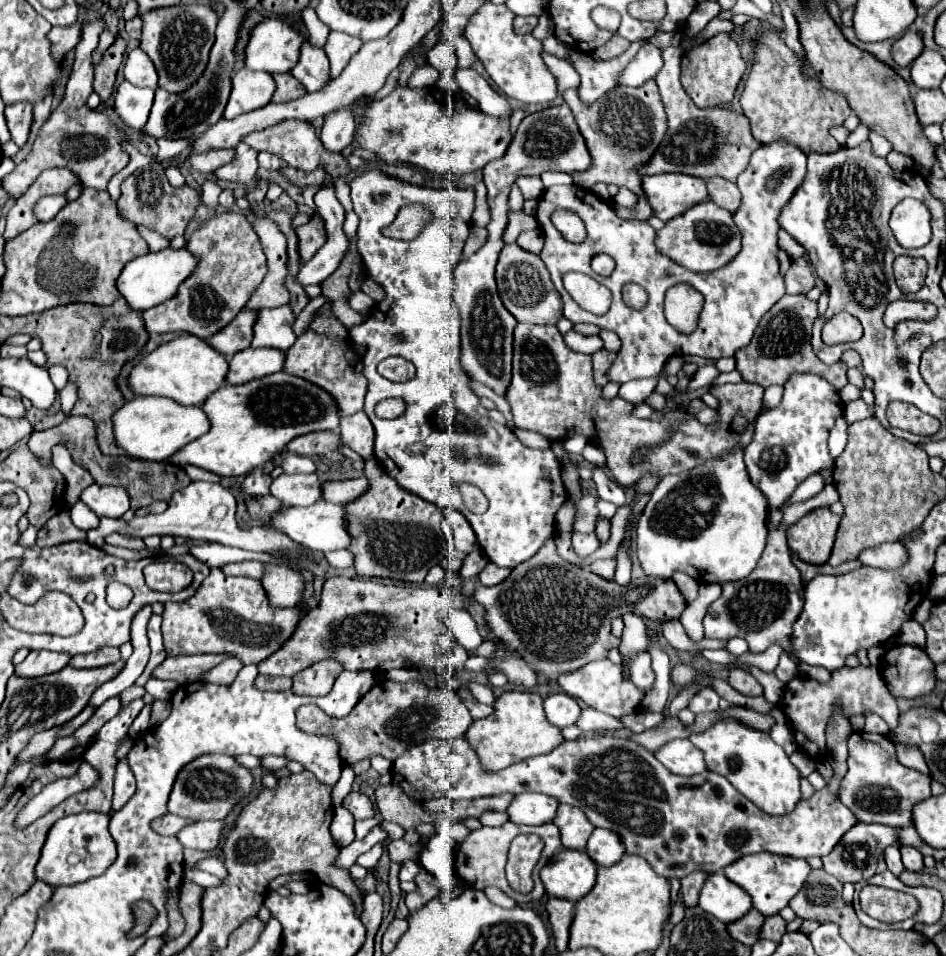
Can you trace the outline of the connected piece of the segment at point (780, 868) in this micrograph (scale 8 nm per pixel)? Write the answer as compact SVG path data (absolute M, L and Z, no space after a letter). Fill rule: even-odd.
M768 852L742 856L738 862L732 862L730 866L724 868L726 878L730 882L742 886L750 894L752 906L764 916L774 916L784 906L788 906L788 902L802 888L808 872L810 872L810 866L806 864L806 860L790 858L790 856L776 856L776 854L768 854Z

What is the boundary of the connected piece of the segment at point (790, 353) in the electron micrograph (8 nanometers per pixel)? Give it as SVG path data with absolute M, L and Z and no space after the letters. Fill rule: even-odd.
M786 294L784 298L780 298L780 302L776 302L776 306L772 306L772 310L768 310L768 314L764 314L764 318L760 320L752 342L736 352L736 370L744 376L746 382L754 382L764 388L772 384L784 386L784 382L788 382L788 374L812 372L812 374L820 374L836 390L842 390L848 384L846 364L836 362L828 366L820 362L812 352L810 338L812 338L812 324L816 316L818 316L816 302L810 302L804 294L798 296Z

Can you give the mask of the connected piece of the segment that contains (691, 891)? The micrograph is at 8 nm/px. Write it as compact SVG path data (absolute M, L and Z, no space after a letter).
M696 872L696 874L690 874L686 878L680 880L680 892L682 892L682 900L684 900L684 906L686 908L692 908L698 904L698 894L700 894L700 888L702 888L702 882L706 880L708 874L704 872Z

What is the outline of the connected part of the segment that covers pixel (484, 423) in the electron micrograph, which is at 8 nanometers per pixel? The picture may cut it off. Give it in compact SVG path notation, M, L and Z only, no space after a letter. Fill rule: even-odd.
M364 168L350 182L350 190L352 190L350 196L352 196L354 212L360 218L358 252L366 264L366 276L372 278L374 282L378 282L386 290L386 298L374 306L372 316L364 324L354 326L350 330L350 336L354 338L354 342L360 342L366 346L366 354L362 358L364 376L368 378L364 412L368 414L368 418L376 430L374 456L378 458L380 466L384 466L384 472L388 476L396 478L396 482L400 482L400 486L404 486L404 490L412 490L412 494L420 494L420 498L424 498L426 502L438 504L440 508L460 510L468 518L470 526L474 528L478 544L482 546L482 552L488 556L488 560L492 560L498 566L514 568L520 562L532 558L538 552L538 548L544 544L544 540L554 534L554 522L556 522L554 514L556 514L558 506L566 500L566 488L564 488L562 478L560 478L562 466L556 460L552 450L526 448L508 426L500 426L500 424L492 422L490 418L482 416L482 410L478 406L478 396L474 396L474 392L468 388L468 376L458 362L460 314L458 314L458 308L450 296L448 282L452 280L452 272L458 264L462 246L468 238L470 216L474 212L476 194L472 188L434 190L434 188L426 188L426 186L416 186L416 184L404 182L396 176L388 176L378 168ZM376 194L384 194L384 200L376 202L374 200ZM412 202L420 202L434 212L434 220L428 224L428 232L422 232L418 238L414 238L410 242L384 238L380 234L380 230L396 218L396 214L402 206L412 204ZM388 356L402 356L402 358L410 360L416 366L416 376L408 382L392 382L392 380L380 378L380 374L376 372L376 364ZM384 398L404 400L404 404L406 404L404 414L394 418L394 420L378 418L374 414L374 406ZM458 454L462 454L468 460L464 464L460 464L456 460ZM546 472L550 474L548 482L544 476ZM458 482L470 482L486 494L490 506L484 514L472 514L462 504L462 498L460 498L458 488L456 488Z

